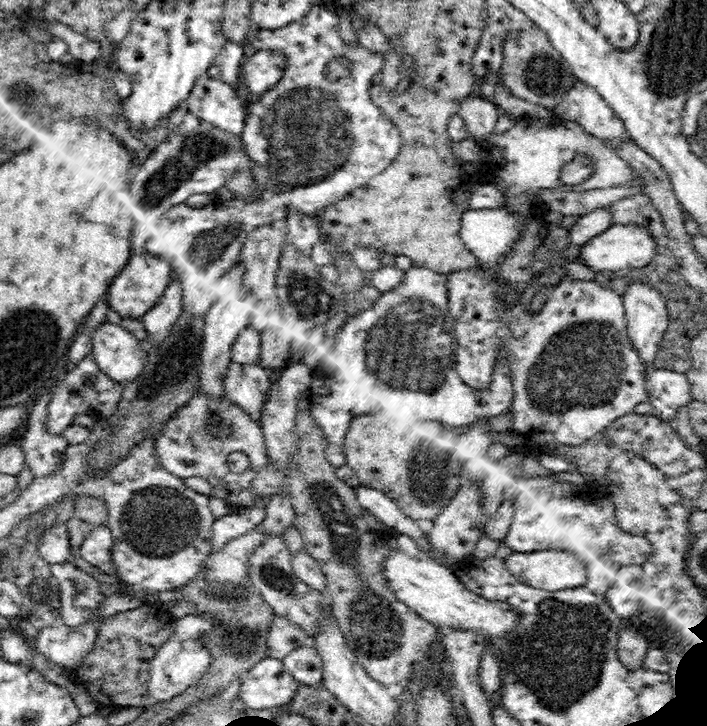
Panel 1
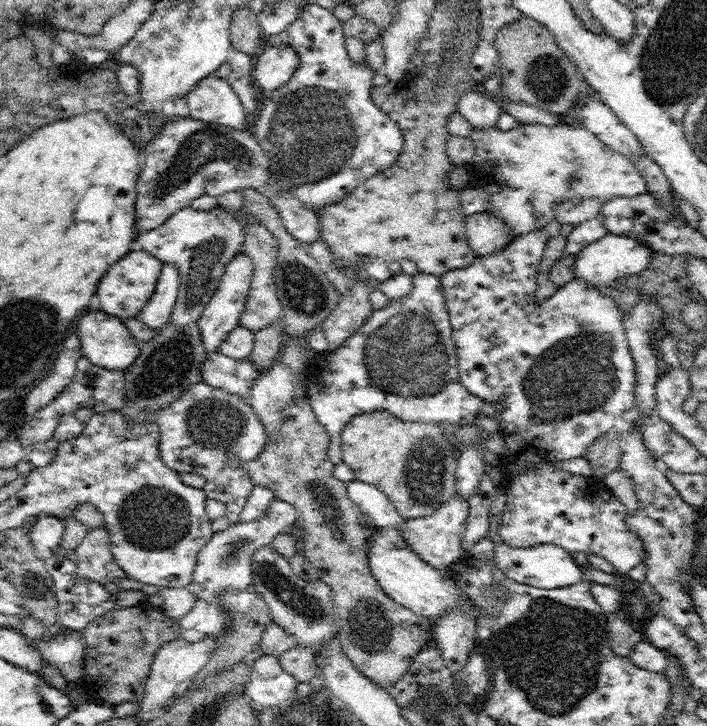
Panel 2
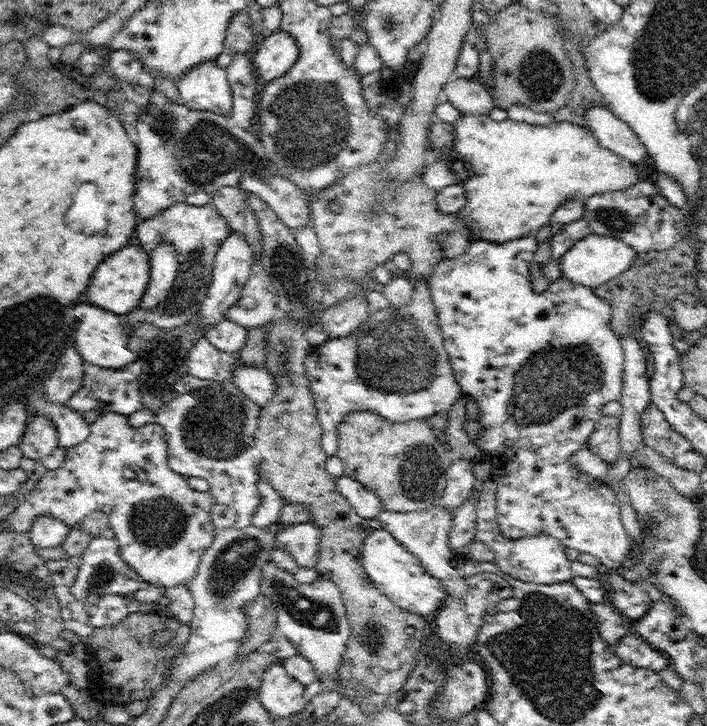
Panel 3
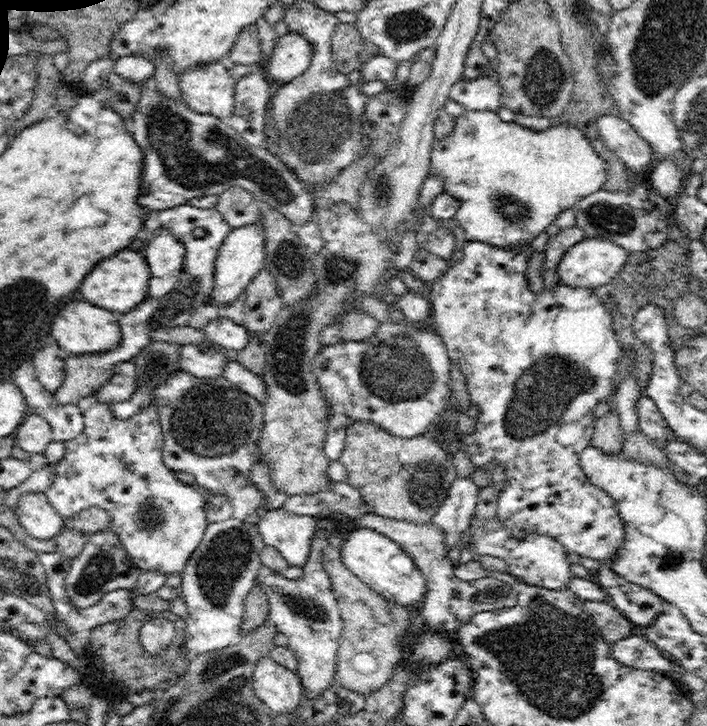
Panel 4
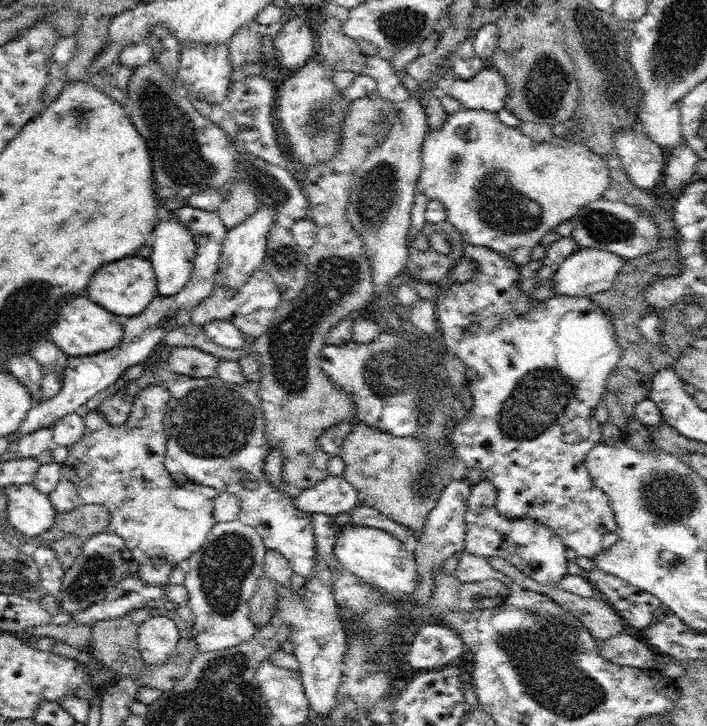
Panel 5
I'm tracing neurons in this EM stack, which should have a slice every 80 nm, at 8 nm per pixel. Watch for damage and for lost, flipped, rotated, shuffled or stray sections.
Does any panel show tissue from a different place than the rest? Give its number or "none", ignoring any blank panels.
none

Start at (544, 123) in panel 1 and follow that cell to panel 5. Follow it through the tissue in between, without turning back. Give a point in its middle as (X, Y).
(501, 191)

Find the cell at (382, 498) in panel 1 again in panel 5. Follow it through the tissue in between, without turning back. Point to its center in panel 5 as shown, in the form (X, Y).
(335, 495)

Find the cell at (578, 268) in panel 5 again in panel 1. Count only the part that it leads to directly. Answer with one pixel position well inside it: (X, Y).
(622, 246)

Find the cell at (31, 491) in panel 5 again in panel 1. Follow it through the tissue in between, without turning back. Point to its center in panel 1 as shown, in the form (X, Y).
(56, 547)

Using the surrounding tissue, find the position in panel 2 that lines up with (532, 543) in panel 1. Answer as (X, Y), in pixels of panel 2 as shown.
(528, 540)

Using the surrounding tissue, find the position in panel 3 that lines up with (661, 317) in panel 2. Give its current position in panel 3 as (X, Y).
(655, 312)

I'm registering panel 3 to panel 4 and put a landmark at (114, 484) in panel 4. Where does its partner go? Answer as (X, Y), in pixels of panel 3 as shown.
(118, 490)

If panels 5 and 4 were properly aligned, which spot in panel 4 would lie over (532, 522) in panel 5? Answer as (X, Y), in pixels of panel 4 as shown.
(531, 523)

